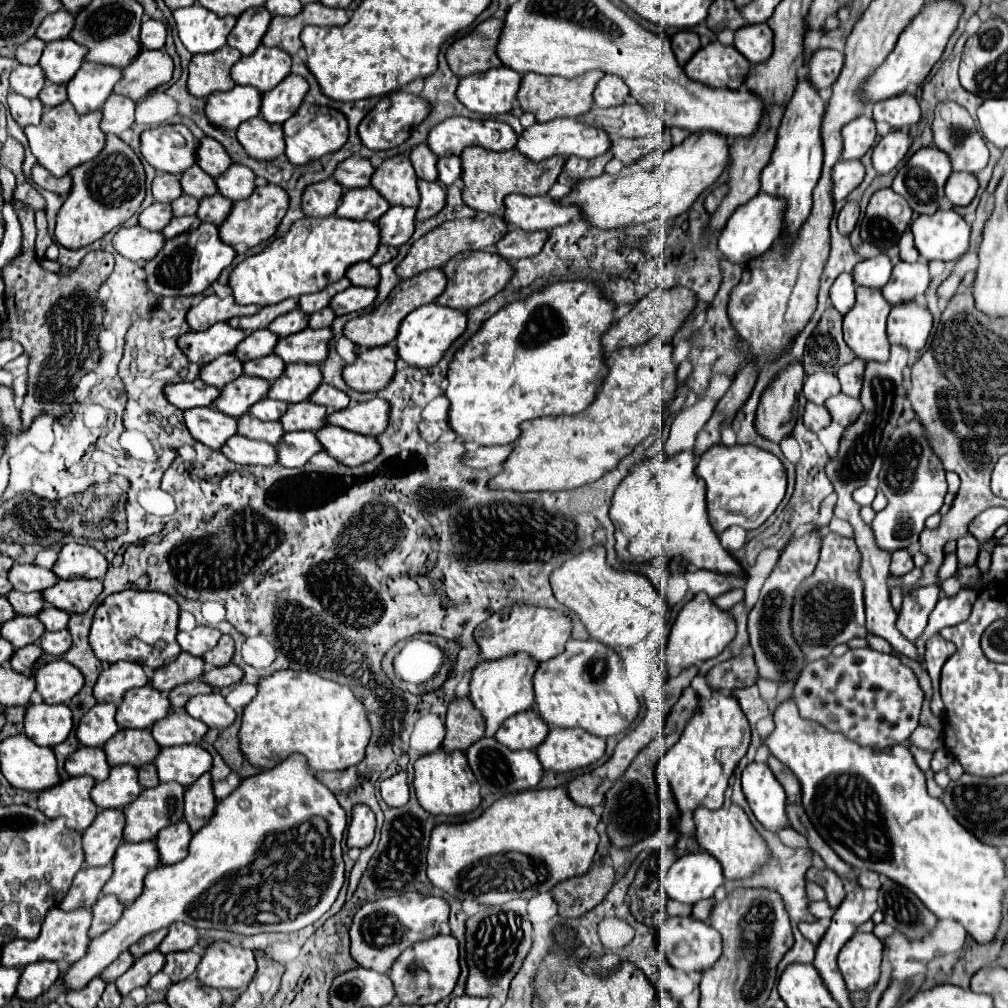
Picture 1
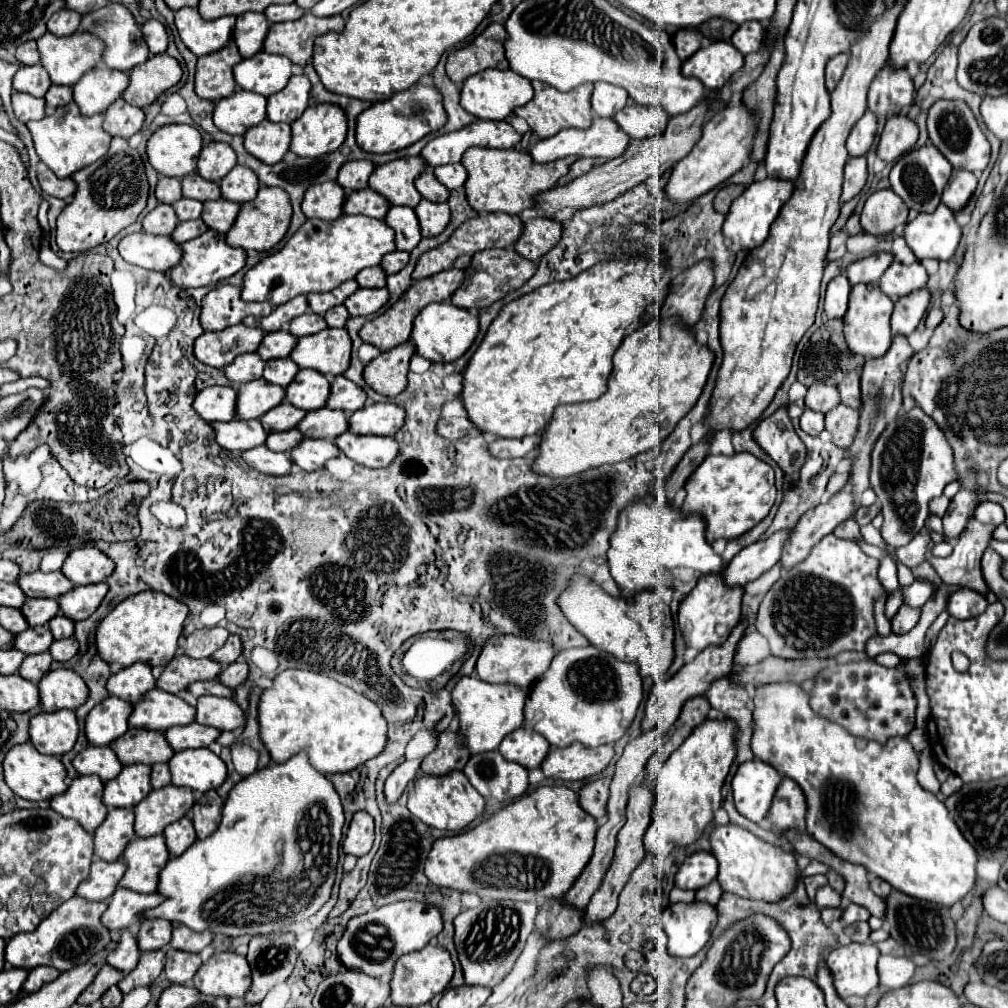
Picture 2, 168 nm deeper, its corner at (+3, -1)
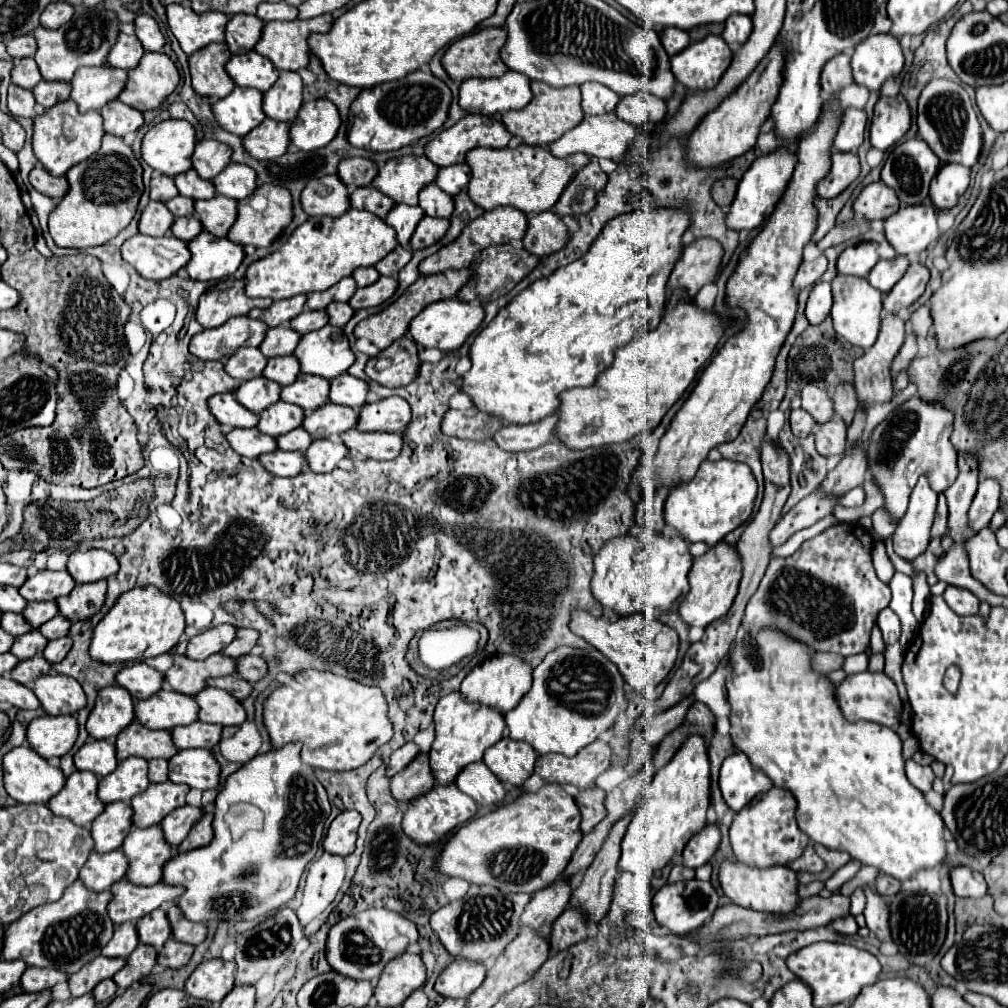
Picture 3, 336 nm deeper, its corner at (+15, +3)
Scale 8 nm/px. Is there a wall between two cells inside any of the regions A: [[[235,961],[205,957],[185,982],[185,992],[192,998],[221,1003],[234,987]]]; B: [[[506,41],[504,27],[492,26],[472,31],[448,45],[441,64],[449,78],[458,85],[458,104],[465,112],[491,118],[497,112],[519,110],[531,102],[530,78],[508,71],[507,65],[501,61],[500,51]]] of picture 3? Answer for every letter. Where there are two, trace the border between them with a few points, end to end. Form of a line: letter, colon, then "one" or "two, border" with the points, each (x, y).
A: one
B: two, border (508, 71), (497, 76), (467, 77), (458, 85)

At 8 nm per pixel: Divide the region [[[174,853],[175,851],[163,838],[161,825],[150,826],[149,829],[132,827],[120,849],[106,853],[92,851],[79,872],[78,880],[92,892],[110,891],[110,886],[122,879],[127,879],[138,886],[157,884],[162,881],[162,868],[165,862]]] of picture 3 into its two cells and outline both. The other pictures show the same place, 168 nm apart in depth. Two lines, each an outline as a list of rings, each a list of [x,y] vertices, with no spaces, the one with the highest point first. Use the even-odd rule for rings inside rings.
[[[161,825],[150,826],[149,829],[132,827],[120,849],[128,860],[124,879],[138,886],[157,884],[162,881],[162,868],[175,853],[163,838]]]
[[[121,849],[106,853],[92,851],[79,872],[78,880],[92,892],[110,891],[112,884],[124,879],[127,867],[128,860]]]

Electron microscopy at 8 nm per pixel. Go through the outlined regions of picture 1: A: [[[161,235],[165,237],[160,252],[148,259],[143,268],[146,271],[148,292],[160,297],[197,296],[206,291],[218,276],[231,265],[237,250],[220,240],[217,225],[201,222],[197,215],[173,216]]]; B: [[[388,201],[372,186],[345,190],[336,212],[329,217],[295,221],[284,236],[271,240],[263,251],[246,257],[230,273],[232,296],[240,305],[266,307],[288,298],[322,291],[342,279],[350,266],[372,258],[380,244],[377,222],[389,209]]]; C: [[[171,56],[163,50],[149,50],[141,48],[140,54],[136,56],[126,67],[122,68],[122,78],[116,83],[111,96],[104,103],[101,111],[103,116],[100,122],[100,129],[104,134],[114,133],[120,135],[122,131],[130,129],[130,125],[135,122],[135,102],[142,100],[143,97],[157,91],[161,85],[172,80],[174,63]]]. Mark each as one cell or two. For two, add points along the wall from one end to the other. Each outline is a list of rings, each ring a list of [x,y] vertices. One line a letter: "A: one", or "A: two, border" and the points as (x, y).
A: two, border (201, 222), (196, 228), (176, 234), (165, 240)
B: two, border (333, 215), (355, 219), (376, 222)
C: two, border (112, 92), (122, 94), (135, 101)

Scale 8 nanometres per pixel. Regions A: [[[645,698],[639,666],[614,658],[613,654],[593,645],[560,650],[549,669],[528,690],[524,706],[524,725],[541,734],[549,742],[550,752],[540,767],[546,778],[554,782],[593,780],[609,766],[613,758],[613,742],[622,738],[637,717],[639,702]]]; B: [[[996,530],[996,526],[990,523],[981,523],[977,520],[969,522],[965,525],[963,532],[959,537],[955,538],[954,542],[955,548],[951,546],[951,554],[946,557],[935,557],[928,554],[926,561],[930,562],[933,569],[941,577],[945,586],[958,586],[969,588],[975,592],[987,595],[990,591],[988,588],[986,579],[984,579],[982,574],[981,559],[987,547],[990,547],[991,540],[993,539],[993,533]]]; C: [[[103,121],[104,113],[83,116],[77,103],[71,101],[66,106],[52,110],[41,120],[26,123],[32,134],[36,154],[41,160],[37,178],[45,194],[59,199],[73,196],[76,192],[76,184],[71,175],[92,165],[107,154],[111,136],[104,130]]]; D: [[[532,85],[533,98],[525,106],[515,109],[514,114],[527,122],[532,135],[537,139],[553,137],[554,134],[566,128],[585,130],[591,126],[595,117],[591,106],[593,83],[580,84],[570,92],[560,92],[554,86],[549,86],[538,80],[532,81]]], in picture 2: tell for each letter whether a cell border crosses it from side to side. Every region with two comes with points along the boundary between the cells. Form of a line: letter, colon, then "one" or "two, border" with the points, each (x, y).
A: two, border (610, 744), (605, 743), (589, 748), (575, 741), (571, 745), (564, 747), (550, 747)
B: one
C: two, border (41, 163), (44, 163), (59, 178), (70, 177)
D: one

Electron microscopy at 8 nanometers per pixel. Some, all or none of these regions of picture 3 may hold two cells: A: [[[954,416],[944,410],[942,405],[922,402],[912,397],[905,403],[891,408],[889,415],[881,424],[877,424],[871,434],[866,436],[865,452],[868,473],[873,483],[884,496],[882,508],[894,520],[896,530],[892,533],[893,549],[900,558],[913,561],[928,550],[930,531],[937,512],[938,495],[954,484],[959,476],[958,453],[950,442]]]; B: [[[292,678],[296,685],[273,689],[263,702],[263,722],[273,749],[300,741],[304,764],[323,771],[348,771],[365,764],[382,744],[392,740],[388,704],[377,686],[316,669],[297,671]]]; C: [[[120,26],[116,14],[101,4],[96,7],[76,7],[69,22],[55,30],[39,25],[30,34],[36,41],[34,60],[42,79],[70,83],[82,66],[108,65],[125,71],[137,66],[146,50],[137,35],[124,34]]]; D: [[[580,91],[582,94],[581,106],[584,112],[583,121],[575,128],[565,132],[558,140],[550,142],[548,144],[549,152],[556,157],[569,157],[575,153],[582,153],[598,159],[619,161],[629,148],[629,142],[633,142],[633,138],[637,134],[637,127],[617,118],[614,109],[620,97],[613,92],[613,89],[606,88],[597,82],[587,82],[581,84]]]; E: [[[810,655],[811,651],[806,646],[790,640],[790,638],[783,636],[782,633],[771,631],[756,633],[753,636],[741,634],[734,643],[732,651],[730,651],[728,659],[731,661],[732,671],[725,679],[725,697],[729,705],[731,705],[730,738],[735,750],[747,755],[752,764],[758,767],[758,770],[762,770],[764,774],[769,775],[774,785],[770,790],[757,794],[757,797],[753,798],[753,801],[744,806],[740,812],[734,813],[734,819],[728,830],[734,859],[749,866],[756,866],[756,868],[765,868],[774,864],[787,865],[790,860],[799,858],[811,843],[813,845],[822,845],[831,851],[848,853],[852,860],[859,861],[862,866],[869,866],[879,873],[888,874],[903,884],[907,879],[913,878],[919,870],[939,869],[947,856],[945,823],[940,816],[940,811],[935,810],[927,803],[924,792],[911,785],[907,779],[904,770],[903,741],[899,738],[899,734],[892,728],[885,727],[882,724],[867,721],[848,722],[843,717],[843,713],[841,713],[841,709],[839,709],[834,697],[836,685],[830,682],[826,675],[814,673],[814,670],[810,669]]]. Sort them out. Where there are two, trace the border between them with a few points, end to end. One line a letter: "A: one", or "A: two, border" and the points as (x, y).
A: two, border (939, 493), (928, 485), (924, 476), (921, 476), (910, 492), (904, 515), (895, 524)
B: one
C: two, border (119, 30), (112, 46), (106, 53), (106, 64)
D: two, border (613, 113), (609, 111), (607, 113), (584, 115)
E: two, border (774, 785), (784, 787), (792, 795), (795, 800), (795, 821), (797, 827), (810, 842)

